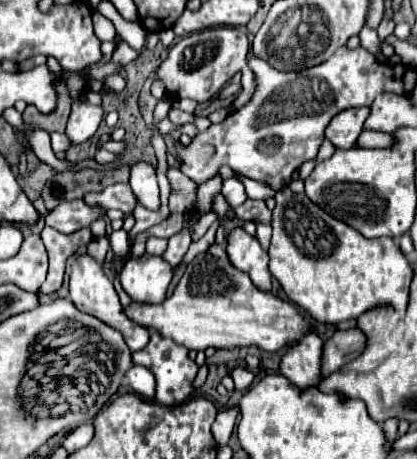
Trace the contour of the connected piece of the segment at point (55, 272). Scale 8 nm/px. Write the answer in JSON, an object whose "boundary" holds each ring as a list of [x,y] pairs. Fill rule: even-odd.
{"boundary":[[[44,228],[42,230],[42,240],[44,246],[48,250],[48,258],[50,258],[50,268],[48,268],[48,276],[46,282],[42,284],[40,292],[44,294],[52,294],[56,290],[60,290],[62,280],[64,280],[64,268],[66,268],[66,260],[82,246],[88,246],[88,242],[92,240],[92,232],[90,228],[82,228],[74,234],[62,234],[58,230],[52,228]]]}

